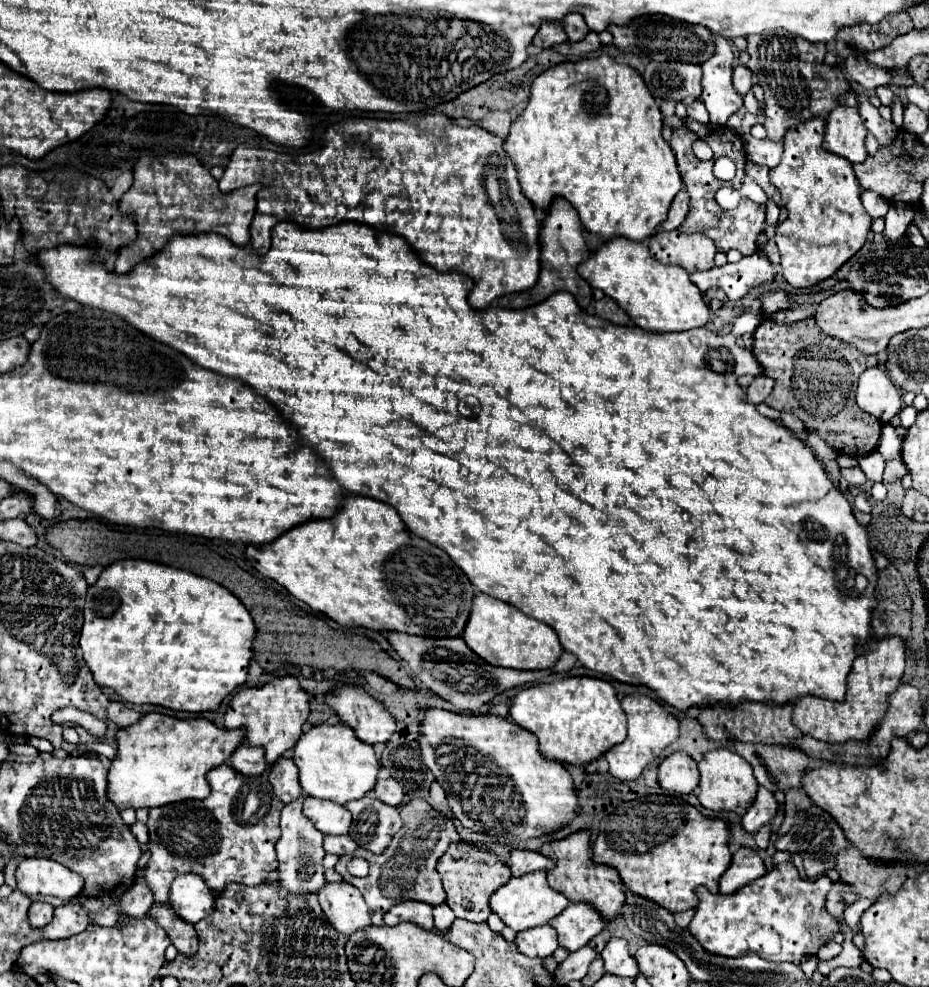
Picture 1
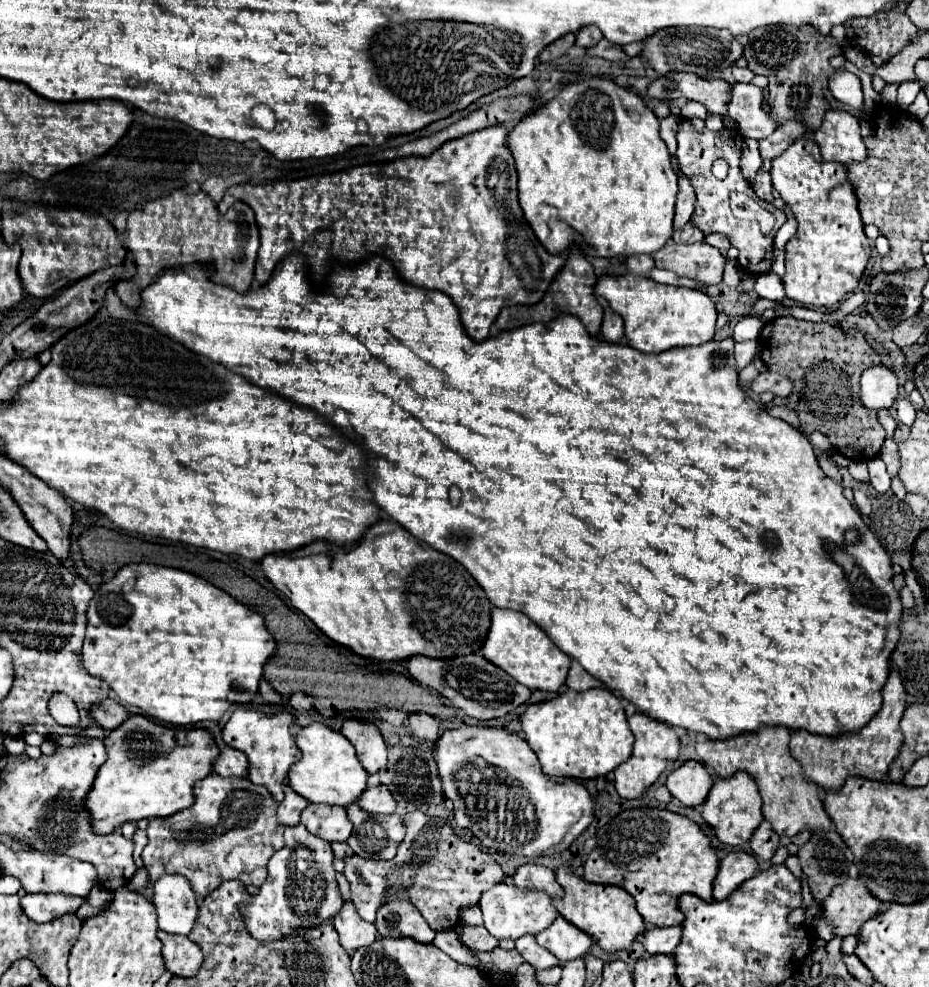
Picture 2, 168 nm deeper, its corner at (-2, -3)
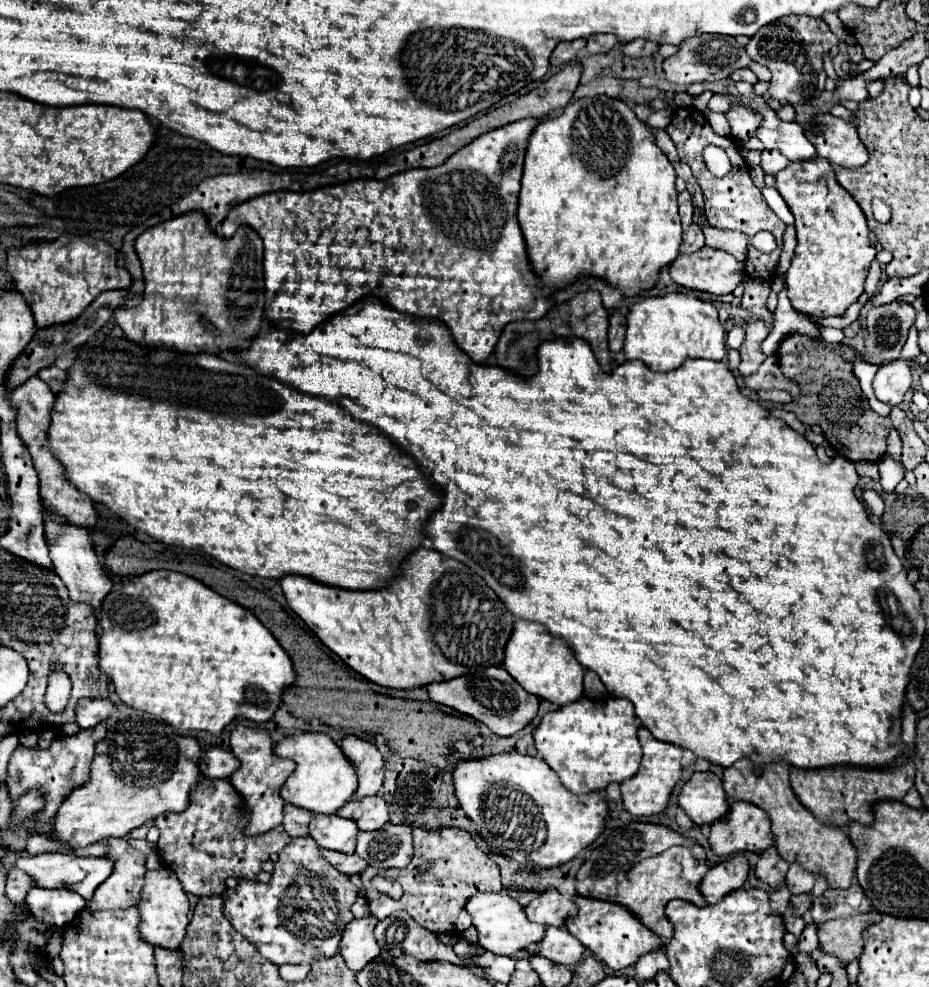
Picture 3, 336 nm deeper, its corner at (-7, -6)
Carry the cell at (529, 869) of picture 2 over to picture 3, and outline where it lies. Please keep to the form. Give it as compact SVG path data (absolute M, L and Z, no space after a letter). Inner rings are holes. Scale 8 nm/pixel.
M550 888L526 906L526 916L536 924L562 928L568 916L576 916L576 904Z

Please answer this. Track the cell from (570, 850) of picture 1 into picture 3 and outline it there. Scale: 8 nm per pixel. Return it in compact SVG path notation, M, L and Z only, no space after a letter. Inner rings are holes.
M574 896L574 904L578 906L578 916L566 920L566 930L586 948L590 948L592 954L608 968L622 970L634 966L640 956L662 948L662 940L652 930L644 928L644 924L640 924L634 914L628 914L624 906L580 896Z

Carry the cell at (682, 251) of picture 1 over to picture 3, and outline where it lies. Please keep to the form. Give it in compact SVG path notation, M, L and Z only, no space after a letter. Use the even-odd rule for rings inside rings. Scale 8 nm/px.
M704 246L700 252L692 256L680 254L670 266L670 276L678 286L698 290L698 292L708 292L714 296L724 296L724 294L732 294L734 288L744 280L744 262L738 262L728 252Z

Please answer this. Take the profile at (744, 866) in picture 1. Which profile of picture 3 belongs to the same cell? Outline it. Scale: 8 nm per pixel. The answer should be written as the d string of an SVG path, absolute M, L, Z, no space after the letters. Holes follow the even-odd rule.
M736 854L712 866L704 874L704 880L700 882L700 892L706 904L714 904L720 898L724 898L728 892L742 888L746 878L748 878L748 860L742 854Z

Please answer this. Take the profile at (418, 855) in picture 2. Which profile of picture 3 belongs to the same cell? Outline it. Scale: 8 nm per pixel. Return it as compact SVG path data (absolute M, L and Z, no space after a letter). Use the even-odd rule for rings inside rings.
M414 828L412 834L414 834L414 858L406 868L402 870L366 868L366 872L362 874L362 882L366 886L366 900L370 906L370 916L384 920L392 912L408 910L408 914L422 928L434 934L460 934L462 930L472 926L470 916L464 910L464 904L468 902L468 898L478 892L500 892L502 890L498 864L492 858L488 858L488 854L484 854L476 846L472 834L462 828L440 828L440 830ZM376 874L398 880L400 886L404 888L402 898L394 900L374 890L370 880Z

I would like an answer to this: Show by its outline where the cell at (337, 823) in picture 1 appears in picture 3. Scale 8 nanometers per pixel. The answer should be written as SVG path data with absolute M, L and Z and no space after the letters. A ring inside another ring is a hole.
M316 814L310 822L310 836L316 840L320 848L354 854L356 834L356 824L336 814Z

